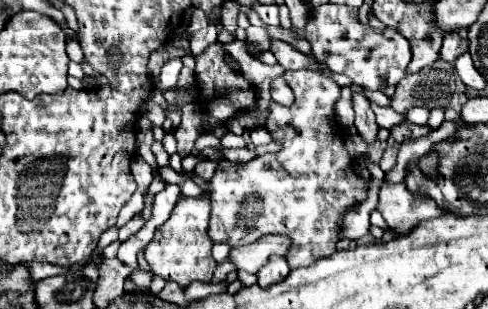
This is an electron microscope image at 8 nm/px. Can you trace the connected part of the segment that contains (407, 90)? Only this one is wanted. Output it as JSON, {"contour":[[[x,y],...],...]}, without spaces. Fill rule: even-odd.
{"contour":[[[437,59],[433,65],[411,73],[397,85],[391,107],[399,113],[405,113],[409,107],[423,105],[429,109],[441,107],[447,109],[451,95],[455,91],[455,67],[449,61]]]}

